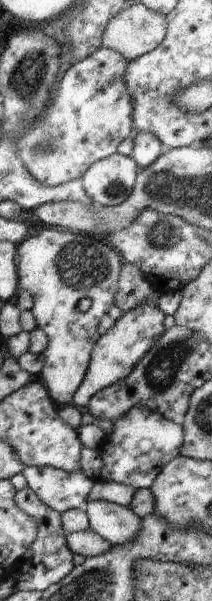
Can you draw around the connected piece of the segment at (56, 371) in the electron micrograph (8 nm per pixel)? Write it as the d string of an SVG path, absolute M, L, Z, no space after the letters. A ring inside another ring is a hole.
M45 227L42 234L27 238L20 243L16 256L19 290L29 290L32 294L35 300L32 313L37 321L37 328L41 328L49 338L49 344L42 352L44 365L38 378L45 384L47 392L57 405L71 405L75 391L83 382L88 369L95 341L100 337L97 332L99 321L114 304L123 265L121 256L105 240L54 227ZM81 298L89 298L92 302L90 309L86 312L75 309Z

